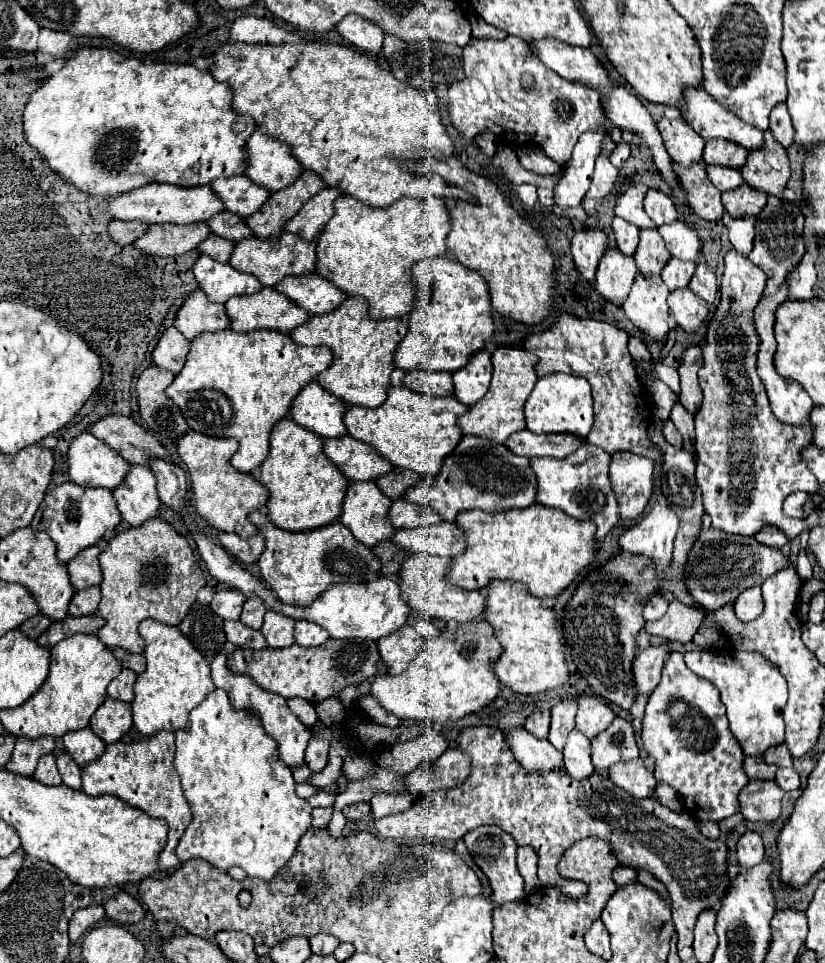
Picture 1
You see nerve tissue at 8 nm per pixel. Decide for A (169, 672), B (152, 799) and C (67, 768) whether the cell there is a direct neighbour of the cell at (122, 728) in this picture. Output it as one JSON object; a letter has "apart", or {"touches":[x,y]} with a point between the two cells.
{"A":{"touches":[131,715]},"B":{"touches":[114,742]},"C":"apart"}

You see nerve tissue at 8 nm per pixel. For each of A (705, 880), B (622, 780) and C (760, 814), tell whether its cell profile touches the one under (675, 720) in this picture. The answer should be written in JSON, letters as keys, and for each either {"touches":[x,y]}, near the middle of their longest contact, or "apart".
{"A":{"touches":[691,816]},"B":{"touches":[654,774]},"C":{"touches":[739,795]}}

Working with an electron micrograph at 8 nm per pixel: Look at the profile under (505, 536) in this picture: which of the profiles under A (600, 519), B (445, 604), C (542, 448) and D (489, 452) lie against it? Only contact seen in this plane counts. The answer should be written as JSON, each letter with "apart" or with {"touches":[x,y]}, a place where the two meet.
{"A":{"touches":[572,517]},"B":{"touches":[456,584]},"C":"apart","D":{"touches":[493,512]}}

